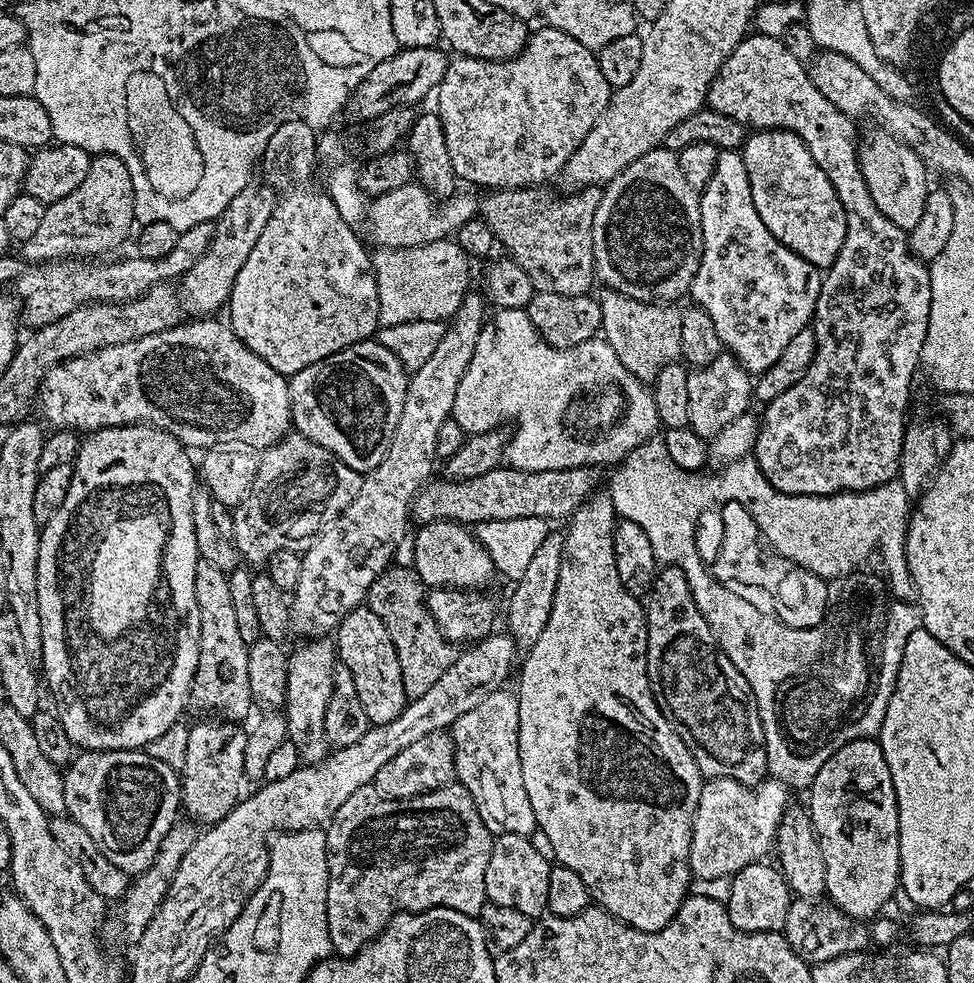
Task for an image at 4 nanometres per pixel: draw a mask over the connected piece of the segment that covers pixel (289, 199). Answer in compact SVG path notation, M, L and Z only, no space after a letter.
M296 188L293 192L286 193L284 200L282 196L276 209L270 214L270 218L262 230L262 235L258 237L258 242L254 242L254 246L250 250L250 258L246 258L246 262L242 262L242 270L238 270L238 278L234 282L232 294L226 305L226 313L228 312L229 316L227 319L230 321L232 333L247 348L254 350L254 354L258 354L258 358L270 362L270 366L274 366L274 370L278 370L282 375L290 377L298 370L306 370L306 366L310 366L314 362L322 362L326 358L338 354L344 348L349 348L377 335L381 322L376 273L372 270L372 256L364 249L365 241L363 239L360 241L356 237L356 231L357 229L353 225L344 221L342 214L338 214L338 206L334 206L332 197L328 195L327 191L320 189L319 192L316 188Z

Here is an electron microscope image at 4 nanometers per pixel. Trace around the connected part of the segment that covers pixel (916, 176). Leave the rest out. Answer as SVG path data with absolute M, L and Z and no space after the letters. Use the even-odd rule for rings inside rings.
M879 126L873 132L863 133L858 144L860 169L862 178L866 178L866 186L870 190L870 198L874 198L874 206L894 222L894 226L910 230L918 226L918 218L922 218L922 206L926 206L926 194L930 187L929 169L924 163L894 134Z

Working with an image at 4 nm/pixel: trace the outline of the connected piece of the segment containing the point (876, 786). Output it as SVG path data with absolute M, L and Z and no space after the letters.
M860 737L851 740L825 757L824 764L808 789L809 816L822 846L826 862L826 896L831 903L855 920L867 921L895 892L900 883L900 827L897 796L894 794L890 768L877 739Z

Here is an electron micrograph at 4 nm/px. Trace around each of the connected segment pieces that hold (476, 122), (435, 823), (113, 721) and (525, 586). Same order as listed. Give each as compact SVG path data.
M540 26L537 32L535 29L529 35L526 46L522 51L512 57L511 60L479 60L473 56L461 55L449 59L446 74L442 78L440 87L434 93L434 101L436 100L434 110L440 115L442 130L446 136L446 150L450 150L452 165L457 177L463 183L465 180L468 184L485 184L485 189L488 190L523 188L525 186L543 185L545 183L543 180L548 180L551 176L559 177L563 173L570 154L574 154L574 150L578 150L578 146L582 146L582 138L586 138L586 134L590 134L594 122L598 122L602 110L606 110L608 99L612 96L613 91L606 82L606 78L602 78L600 62L597 53L593 49L582 46L582 42L570 38L570 34L566 34L562 30Z
M459 782L409 800L388 800L372 784L355 790L338 807L326 828L326 922L333 953L340 958L358 954L399 912L453 908L467 916L479 917L488 900L486 866L490 862L493 839L494 834L482 822L482 814L478 814L474 798Z
M123 424L117 428L100 428L97 432L87 433L81 439L74 461L70 490L66 490L66 502L58 506L54 518L50 518L50 522L40 529L38 618L42 622L42 650L38 660L42 665L47 691L48 688L52 691L52 700L56 703L54 712L77 749L89 752L117 752L127 748L144 750L178 723L181 719L179 716L184 712L184 703L189 703L200 649L200 611L194 598L194 574L196 563L201 559L194 542L192 517L192 494L198 482L198 472L194 460L188 455L189 449L180 443L180 439L151 424Z
M560 530L549 531L544 537L542 546L538 547L527 565L522 578L514 582L512 593L508 596L508 627L506 632L511 636L521 653L528 653L538 642L546 621L550 619L550 610L554 606L554 590L558 590L558 570L562 570L562 550L564 533Z

